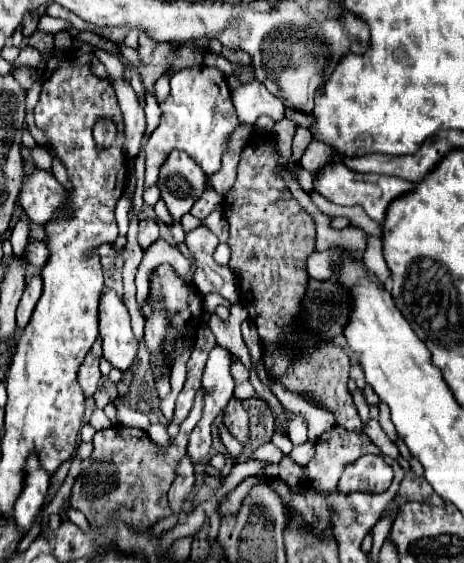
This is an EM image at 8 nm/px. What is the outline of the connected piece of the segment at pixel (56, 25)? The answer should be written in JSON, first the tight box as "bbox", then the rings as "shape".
{"bbox":[38,18,72,34],"shape":[[[42,18],[38,26],[40,26],[40,30],[50,32],[50,34],[64,32],[64,30],[70,30],[70,28],[72,28],[70,20],[60,20],[60,18]]]}

